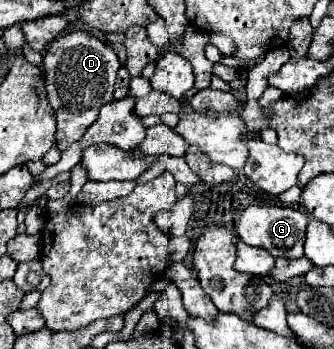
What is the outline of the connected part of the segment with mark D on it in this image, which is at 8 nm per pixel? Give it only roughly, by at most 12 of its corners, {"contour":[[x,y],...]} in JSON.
{"contour":[[86,31],[44,55],[56,149],[114,97],[116,51]]}

